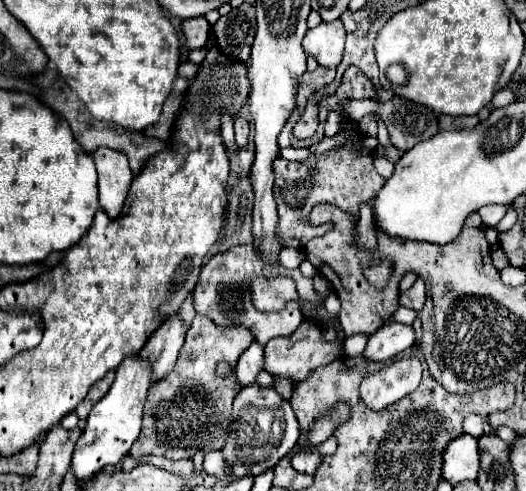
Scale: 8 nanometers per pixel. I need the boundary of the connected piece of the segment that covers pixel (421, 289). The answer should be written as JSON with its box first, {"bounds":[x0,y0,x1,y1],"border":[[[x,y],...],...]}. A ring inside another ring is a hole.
{"bounds":[399,278,425,312],"border":[[[417,278],[415,284],[409,290],[399,294],[399,304],[409,306],[417,312],[423,308],[423,302],[425,302],[425,282],[423,282],[423,278]]]}

